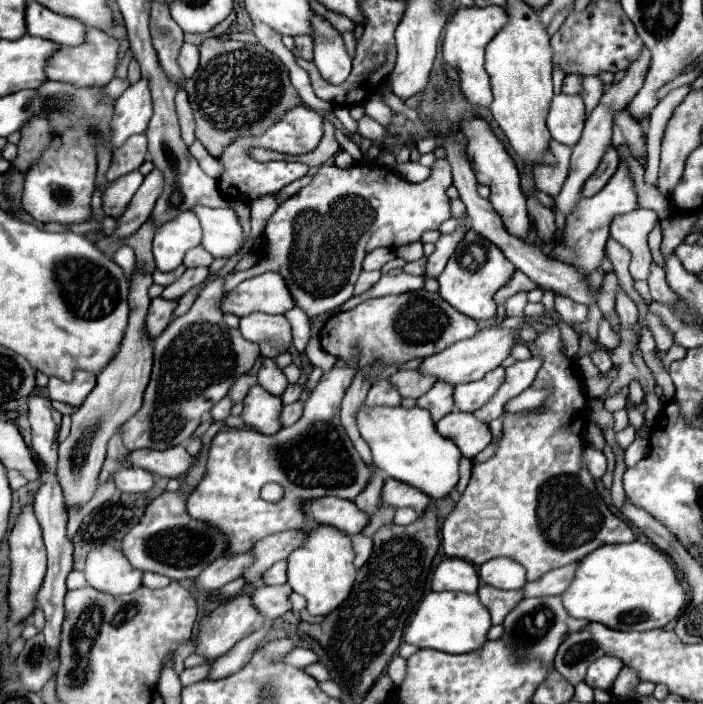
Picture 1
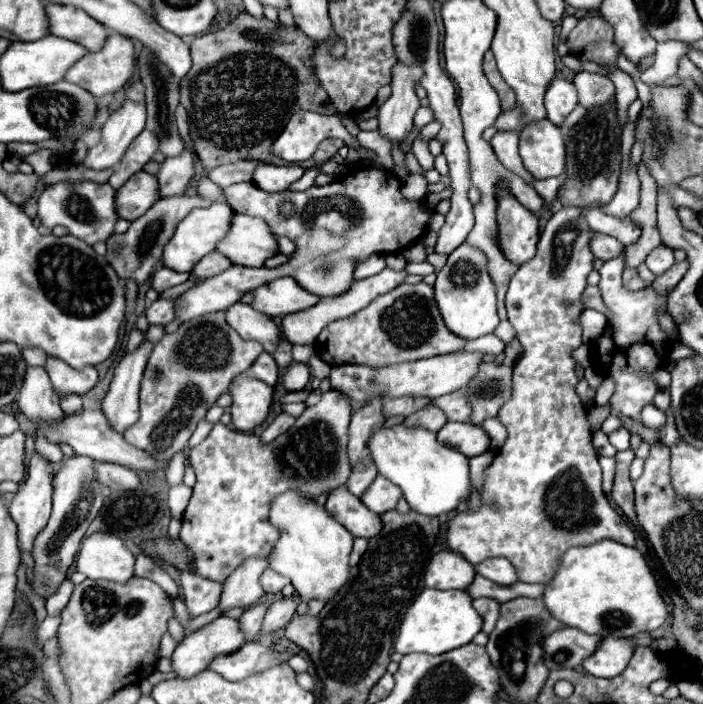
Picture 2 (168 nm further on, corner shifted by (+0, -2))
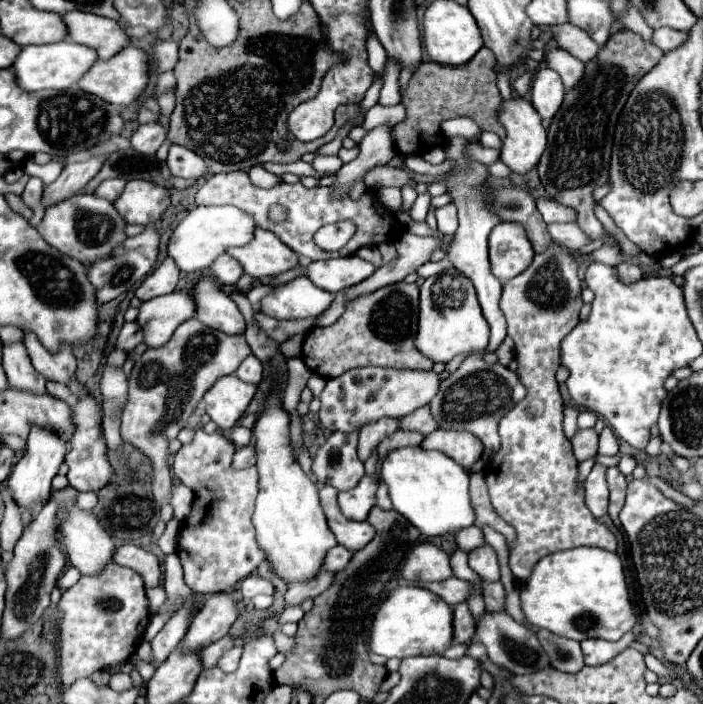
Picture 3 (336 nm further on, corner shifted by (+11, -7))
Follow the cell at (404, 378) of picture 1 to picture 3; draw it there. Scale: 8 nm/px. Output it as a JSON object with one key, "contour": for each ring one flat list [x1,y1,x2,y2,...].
{"contour":[[383,418,381,422,375,422,371,426,363,426,359,432,359,446,357,446,359,460,365,462,373,454,373,450,379,446,379,442,385,436,391,436,395,430,397,430,397,420,393,420,393,418,389,418,389,420]]}

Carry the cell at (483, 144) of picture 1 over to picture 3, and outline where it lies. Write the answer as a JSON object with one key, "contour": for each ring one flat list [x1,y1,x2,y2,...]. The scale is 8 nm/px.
{"contour":[[497,224,489,234,489,262,499,280,511,280,527,270,533,256,533,246,525,238,525,230,521,230,521,226]]}

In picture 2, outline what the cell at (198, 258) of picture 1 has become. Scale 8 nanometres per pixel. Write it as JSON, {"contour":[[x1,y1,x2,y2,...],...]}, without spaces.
{"contour":[[212,251,212,253,208,253,206,257,202,257,202,259,194,265,192,275,196,275,196,277,214,277,214,275,222,273,224,269,228,269,230,265,232,265,232,263,230,263,222,253]]}

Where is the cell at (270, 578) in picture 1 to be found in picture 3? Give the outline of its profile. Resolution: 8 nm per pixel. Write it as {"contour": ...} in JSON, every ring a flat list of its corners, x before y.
{"contour":[[251,574,251,576,247,576,241,582,241,594,243,594,243,598,253,598,257,594,273,594,273,592,275,592,273,584,269,580,263,580,257,574]]}

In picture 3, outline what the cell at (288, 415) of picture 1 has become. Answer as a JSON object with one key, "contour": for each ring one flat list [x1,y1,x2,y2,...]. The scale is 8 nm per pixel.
{"contour":[[243,446,243,448,237,448,235,456,233,456,233,468,235,470,241,470,241,468,249,468,249,466,255,466,255,448,253,446]]}

